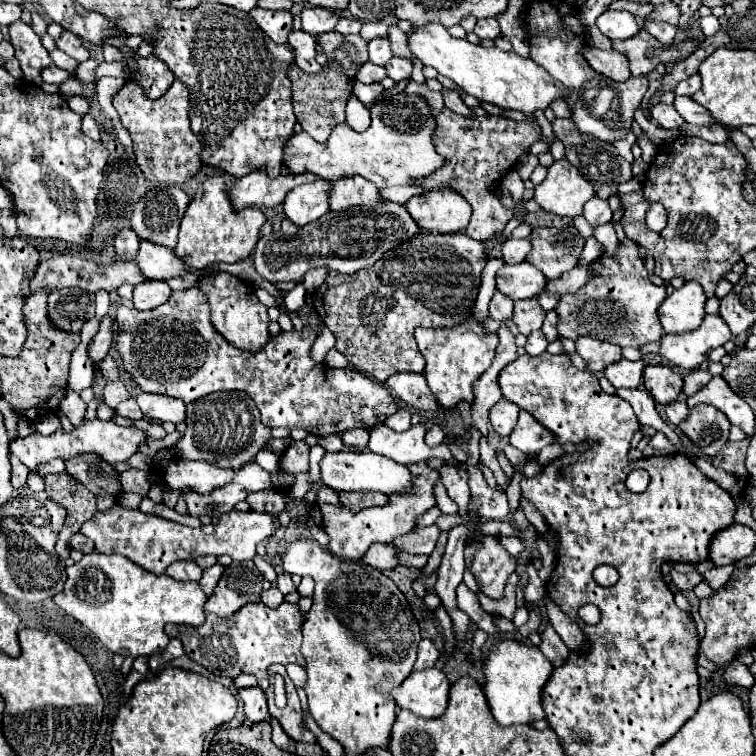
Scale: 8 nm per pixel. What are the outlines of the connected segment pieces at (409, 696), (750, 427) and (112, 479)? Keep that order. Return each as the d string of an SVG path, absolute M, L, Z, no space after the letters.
M430 668L412 672L398 688L392 690L392 696L400 708L406 708L422 718L438 718L446 712L448 706L450 682L444 670Z
M714 376L710 380L710 384L706 384L700 392L696 392L694 396L690 396L686 400L688 408L698 406L700 402L712 404L718 410L722 410L728 416L730 424L742 428L748 436L754 434L754 412L752 412L752 408L740 396L736 396L736 392L732 392L732 388L728 386L728 382L722 380L722 376Z
M78 454L66 462L66 470L98 496L120 496L120 472L96 454Z

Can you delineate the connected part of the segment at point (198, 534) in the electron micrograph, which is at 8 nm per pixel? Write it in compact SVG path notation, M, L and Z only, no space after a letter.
M114 504L104 512L96 512L82 526L80 532L94 540L96 552L122 554L154 574L164 574L166 568L178 560L194 560L198 556L208 556L208 554L212 556L230 554L232 560L252 560L256 556L256 546L262 540L266 540L272 532L276 532L276 528L278 528L278 518L270 514L260 514L252 510L248 512L232 510L218 520L214 534L204 534L200 528L190 528L166 518L142 514L140 510Z

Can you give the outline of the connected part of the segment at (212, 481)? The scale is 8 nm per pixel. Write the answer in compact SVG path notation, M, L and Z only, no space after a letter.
M176 458L162 472L162 478L170 488L176 488L176 490L190 486L196 492L210 492L212 488L228 484L234 478L234 470L224 470L200 460L188 462L188 460Z

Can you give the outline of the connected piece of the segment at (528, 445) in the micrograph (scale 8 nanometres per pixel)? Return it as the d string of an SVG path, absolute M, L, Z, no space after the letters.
M520 410L518 424L510 434L510 444L522 450L524 454L534 454L534 452L540 452L544 446L552 444L552 434L540 428L540 424L536 424L536 420L528 416L528 412Z

